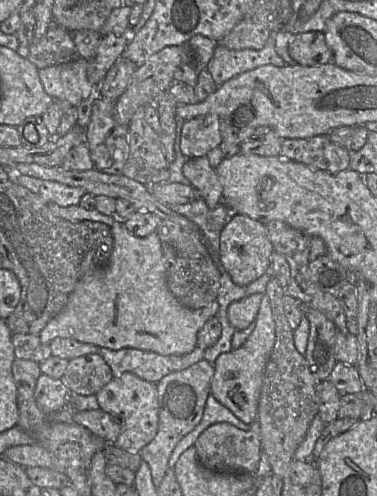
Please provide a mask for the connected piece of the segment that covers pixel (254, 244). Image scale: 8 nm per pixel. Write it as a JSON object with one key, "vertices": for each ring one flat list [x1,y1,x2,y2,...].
{"vertices":[[234,214,218,234,219,260,233,283,247,287,267,273,270,257,275,252,265,224,247,215]]}

